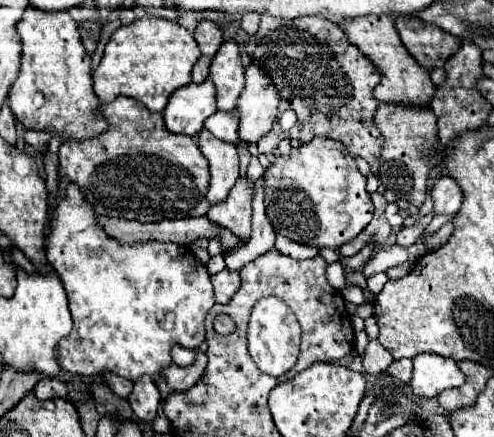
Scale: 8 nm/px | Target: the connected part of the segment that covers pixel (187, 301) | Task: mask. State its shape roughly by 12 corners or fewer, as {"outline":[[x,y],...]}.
{"outline":[[57,178],[61,368],[157,380],[215,304],[191,250],[119,244]]}

